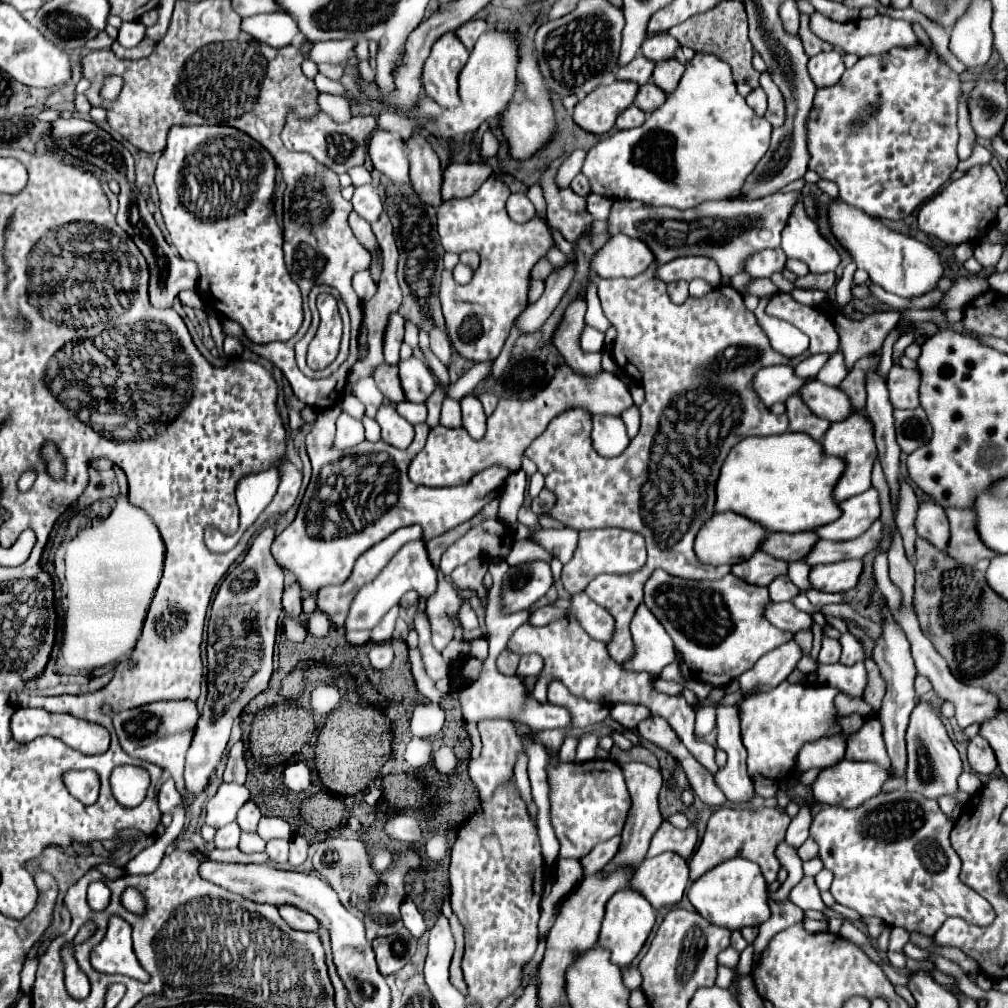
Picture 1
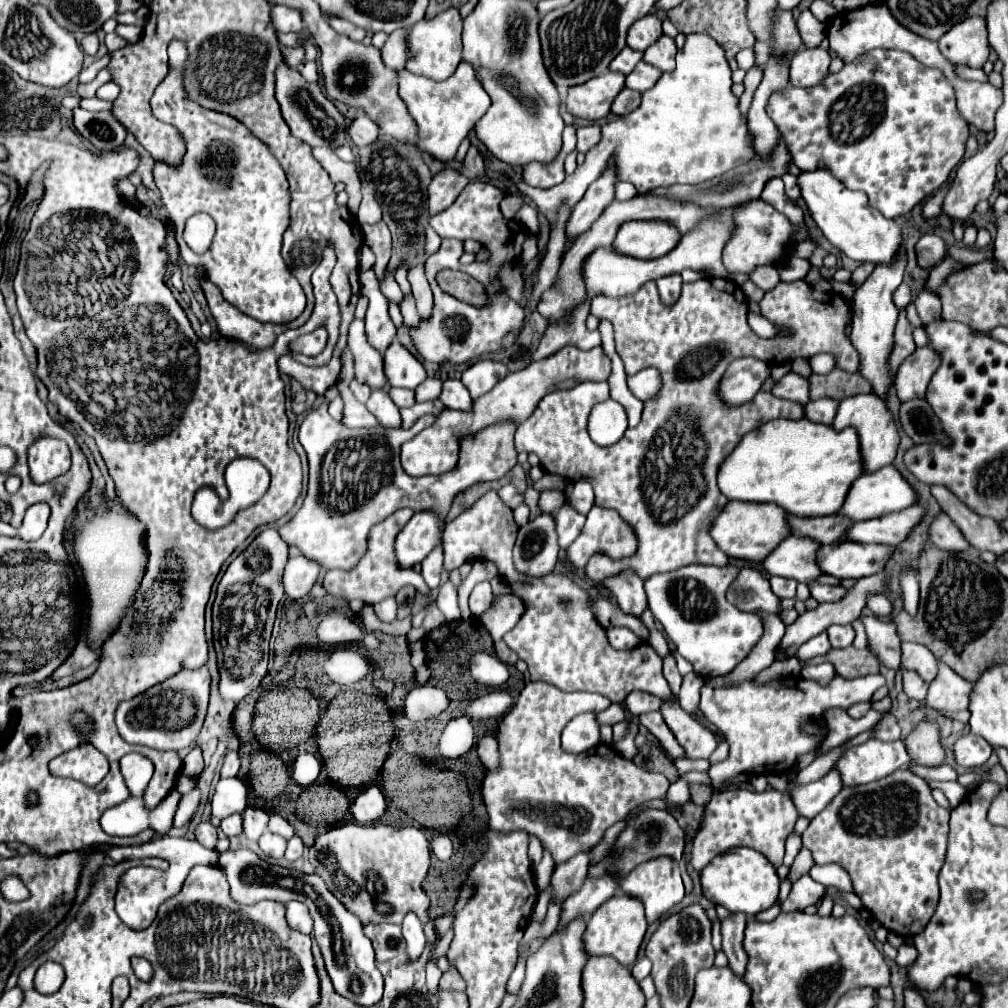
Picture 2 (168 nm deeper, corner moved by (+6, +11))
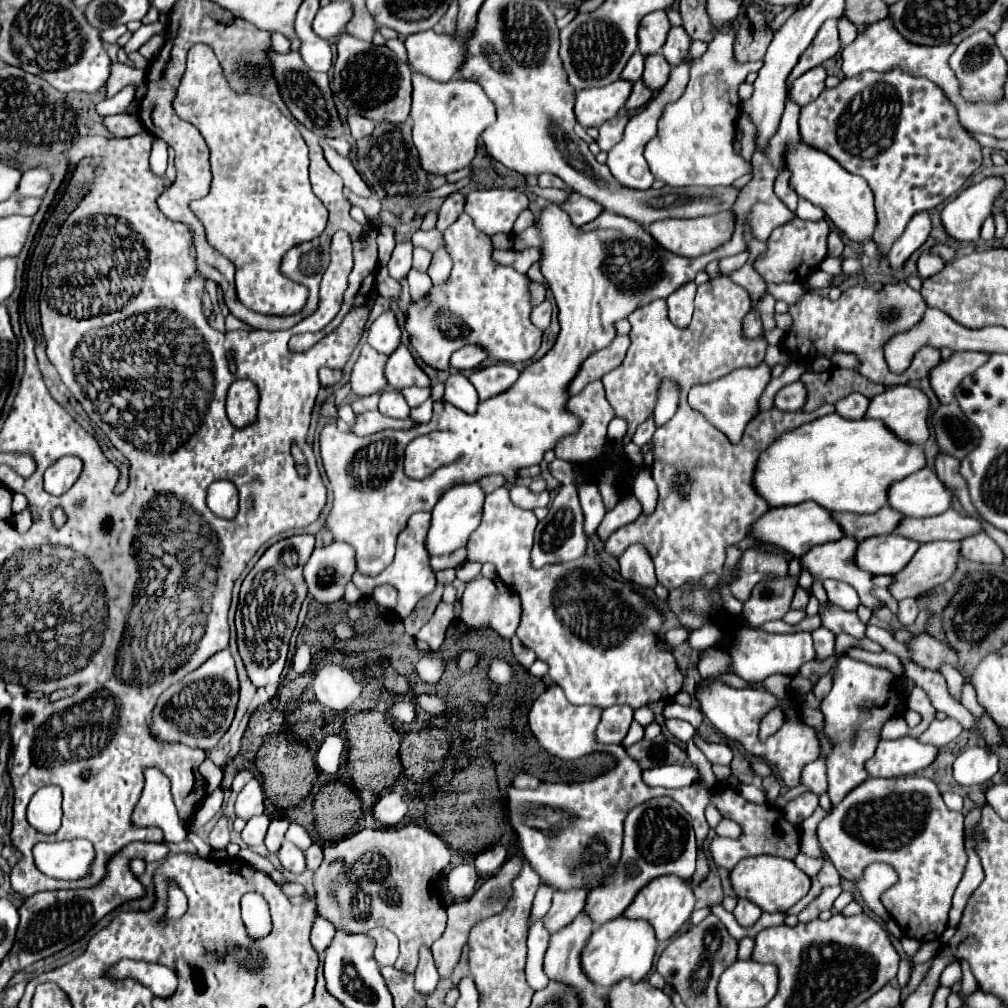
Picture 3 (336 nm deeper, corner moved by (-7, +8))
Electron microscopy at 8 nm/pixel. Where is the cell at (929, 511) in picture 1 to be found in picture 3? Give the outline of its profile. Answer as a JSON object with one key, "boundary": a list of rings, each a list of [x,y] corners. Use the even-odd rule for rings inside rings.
{"boundary":[[[977,533],[971,535],[967,539],[961,541],[961,553],[965,559],[975,561],[975,563],[985,563],[985,565],[1003,565],[1003,551],[1001,547],[997,547],[997,543],[993,539],[989,539],[989,535],[985,533]]]}

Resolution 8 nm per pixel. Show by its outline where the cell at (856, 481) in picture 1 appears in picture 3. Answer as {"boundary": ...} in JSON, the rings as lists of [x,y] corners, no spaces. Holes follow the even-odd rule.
{"boundary":[[[913,385],[887,387],[887,391],[883,391],[881,395],[871,399],[871,405],[869,405],[865,417],[881,419],[895,435],[899,435],[901,439],[905,439],[909,443],[925,443],[929,437],[929,425],[927,425],[929,397],[919,387],[913,387]]]}

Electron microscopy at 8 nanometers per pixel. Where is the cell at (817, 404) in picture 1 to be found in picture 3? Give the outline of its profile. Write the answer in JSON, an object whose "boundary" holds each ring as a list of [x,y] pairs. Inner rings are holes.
{"boundary":[[[801,381],[785,385],[777,395],[773,407],[781,411],[799,411],[805,405],[805,387]]]}

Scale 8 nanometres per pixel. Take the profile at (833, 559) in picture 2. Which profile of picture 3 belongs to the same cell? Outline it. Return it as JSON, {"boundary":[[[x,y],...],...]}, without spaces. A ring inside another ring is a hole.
{"boundary":[[[877,535],[859,543],[855,561],[873,575],[895,575],[913,559],[917,549],[919,543],[903,539],[903,535]]]}

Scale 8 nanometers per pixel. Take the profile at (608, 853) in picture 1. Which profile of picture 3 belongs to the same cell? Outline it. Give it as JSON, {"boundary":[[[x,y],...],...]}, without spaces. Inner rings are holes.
{"boundary":[[[571,889],[565,893],[561,893],[561,891],[553,893],[553,905],[551,905],[549,913],[543,917],[545,929],[553,935],[553,933],[561,931],[565,925],[569,925],[571,919],[583,911],[585,897],[587,897],[585,889]]]}

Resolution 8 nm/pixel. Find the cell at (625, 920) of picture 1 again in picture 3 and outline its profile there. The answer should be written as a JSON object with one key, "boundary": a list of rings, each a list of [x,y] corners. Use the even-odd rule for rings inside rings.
{"boundary":[[[619,917],[593,929],[587,945],[581,951],[581,967],[585,975],[595,985],[601,985],[601,987],[611,987],[621,979],[631,979],[633,983],[637,983],[651,971],[655,947],[657,947],[657,939],[647,921]]]}

